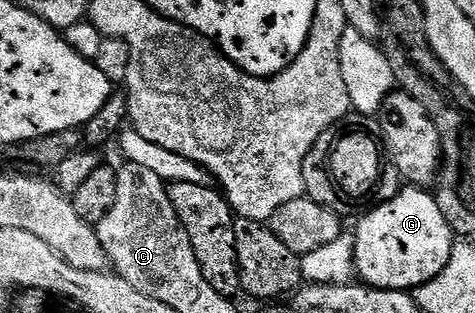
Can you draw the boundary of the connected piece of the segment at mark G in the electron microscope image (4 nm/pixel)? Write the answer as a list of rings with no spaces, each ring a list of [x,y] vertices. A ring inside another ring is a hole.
[[[422,187],[403,188],[391,201],[382,202],[359,220],[362,222],[354,233],[354,264],[357,276],[369,288],[413,291],[444,271],[456,244],[456,234],[440,211],[437,196],[429,197],[426,193],[429,192]]]

